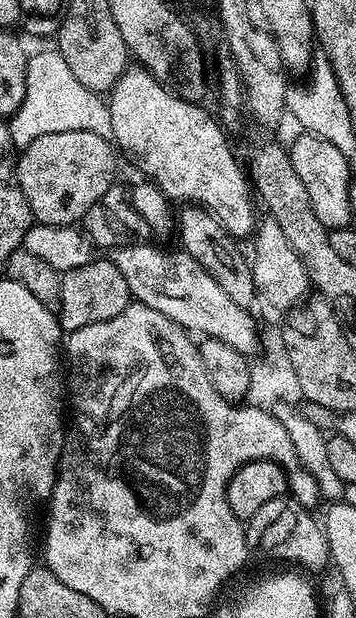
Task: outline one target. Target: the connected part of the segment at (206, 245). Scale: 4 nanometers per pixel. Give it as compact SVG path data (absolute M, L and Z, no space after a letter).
M188 203L181 209L184 210L181 213L179 210L178 213L179 248L189 253L198 263L202 263L202 267L212 276L214 283L218 283L218 287L222 287L222 291L226 291L226 295L230 295L230 299L238 303L238 307L251 310L256 303L254 275L249 258L245 254L243 257L239 247L236 246L239 245L237 238L228 234L222 223L218 223L218 219L214 219L214 215L210 215L201 205Z

